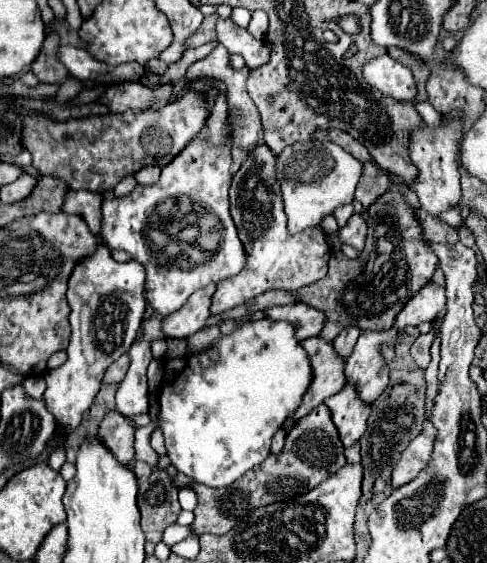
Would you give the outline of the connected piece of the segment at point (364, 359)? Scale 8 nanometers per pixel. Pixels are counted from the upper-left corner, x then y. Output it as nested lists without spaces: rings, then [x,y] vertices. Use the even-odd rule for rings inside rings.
[[[395,329],[383,333],[361,333],[351,357],[347,357],[347,383],[355,383],[361,399],[367,403],[373,403],[389,385],[389,367],[379,351],[393,341]]]

